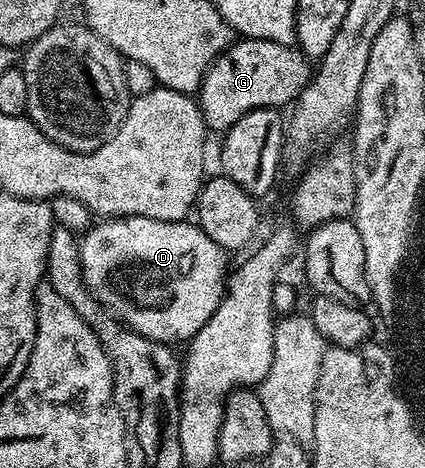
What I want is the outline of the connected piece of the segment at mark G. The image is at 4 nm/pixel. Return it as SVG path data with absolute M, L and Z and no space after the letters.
M241 37L220 53L204 74L198 91L204 125L209 131L226 132L243 114L252 110L287 107L306 89L313 73L310 59L295 45Z

